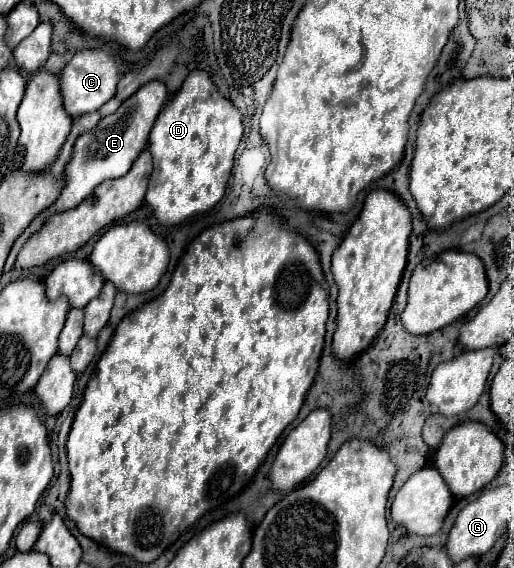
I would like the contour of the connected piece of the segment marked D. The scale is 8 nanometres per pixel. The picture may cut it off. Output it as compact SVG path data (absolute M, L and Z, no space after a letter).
M192 71L182 89L174 99L160 111L148 141L148 149L154 159L154 169L150 173L146 203L152 207L160 225L178 225L196 213L212 209L226 191L226 183L232 173L234 153L242 139L242 115L240 111L216 89L206 71Z

